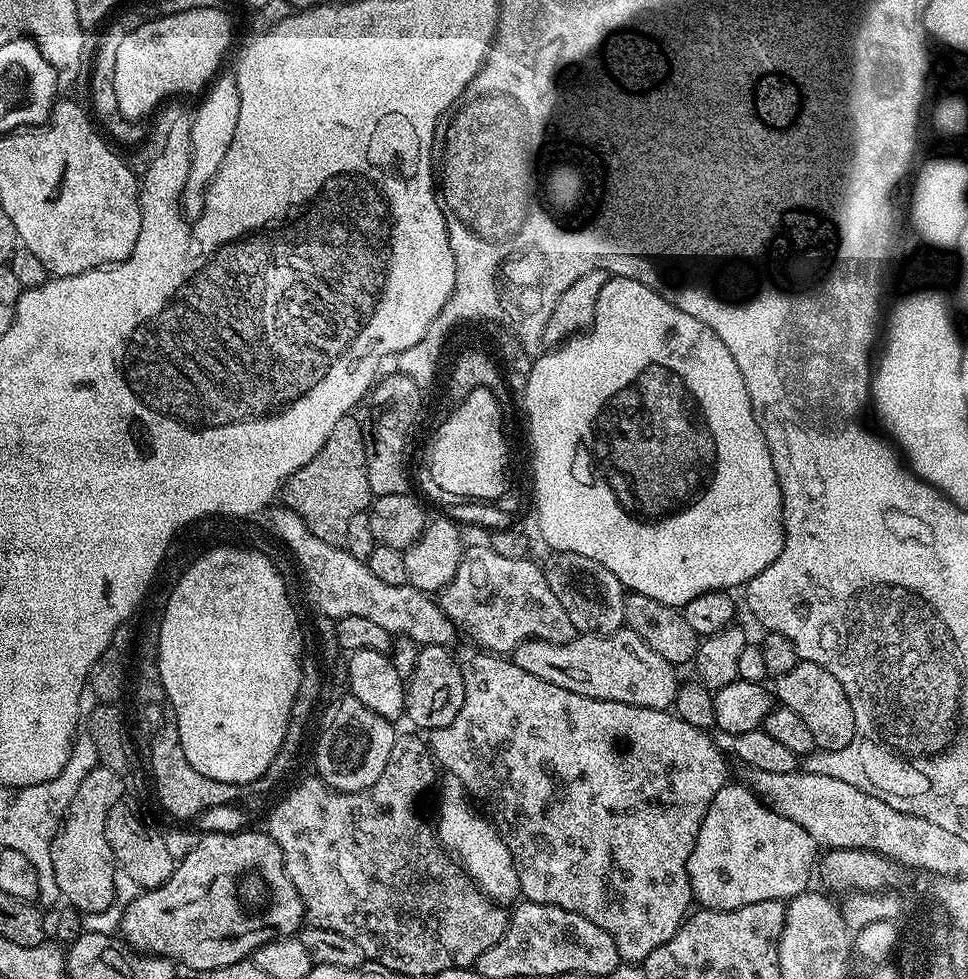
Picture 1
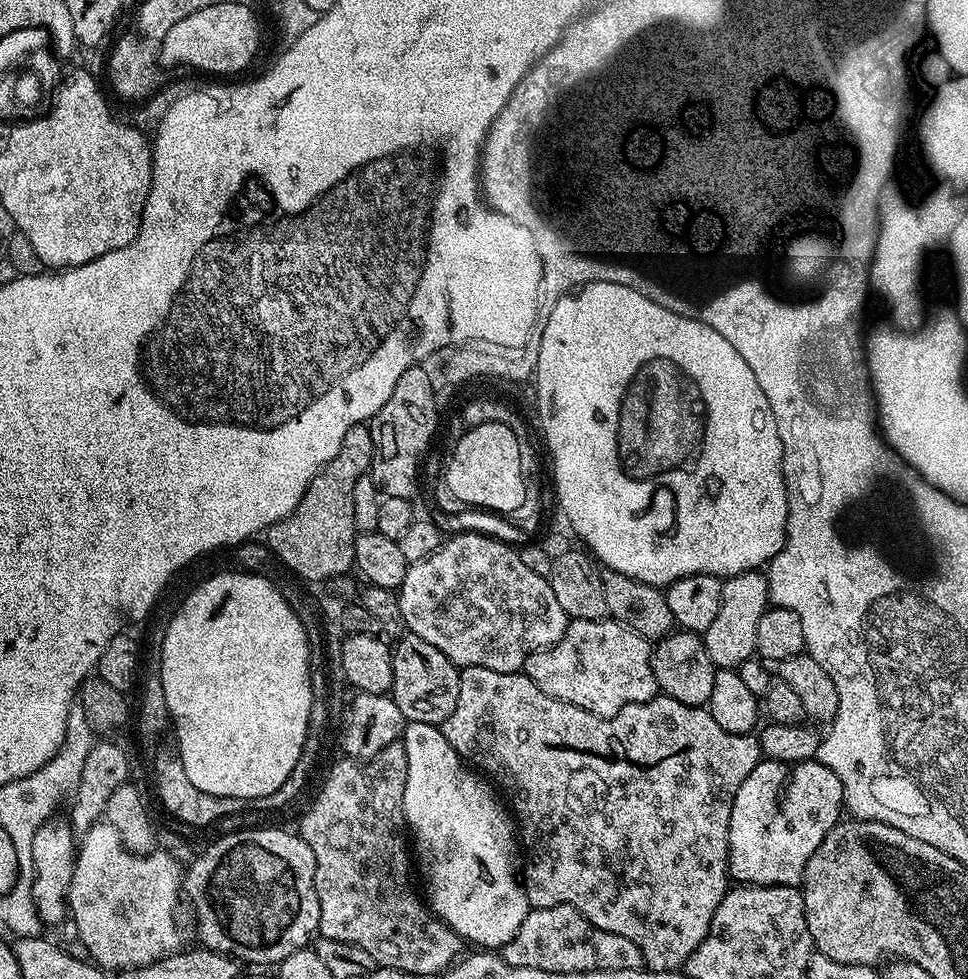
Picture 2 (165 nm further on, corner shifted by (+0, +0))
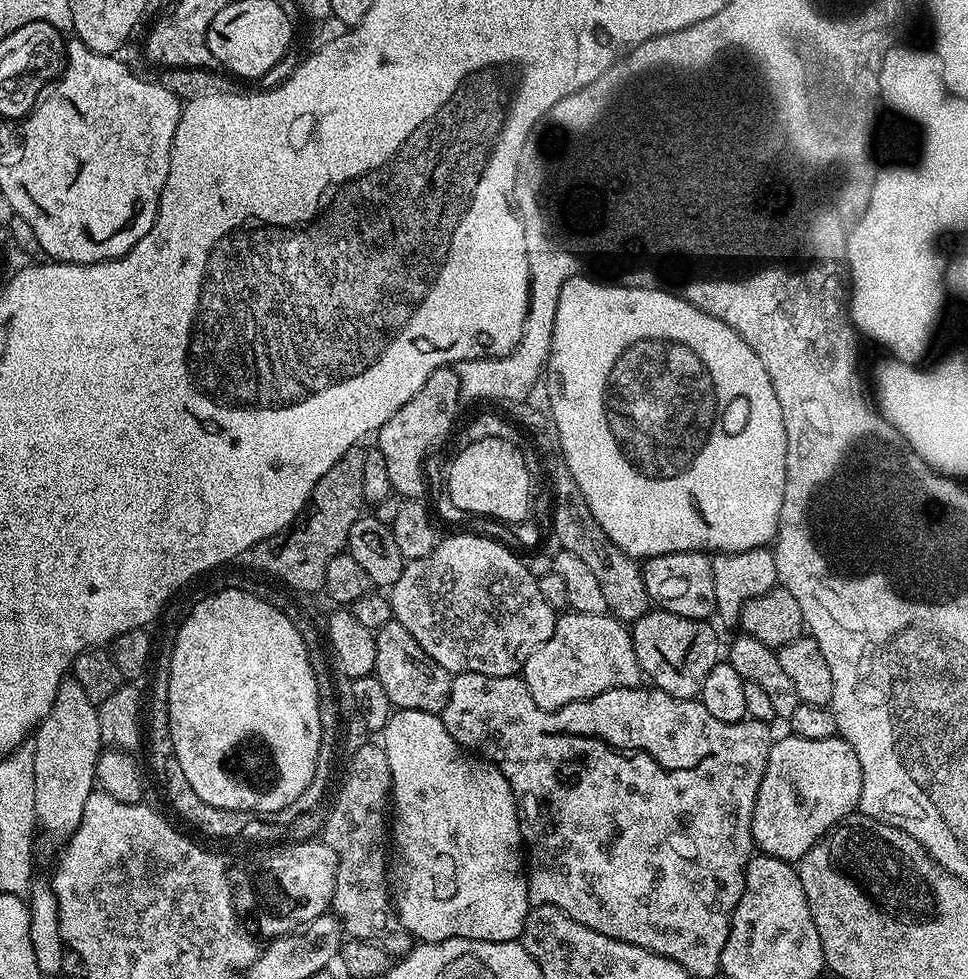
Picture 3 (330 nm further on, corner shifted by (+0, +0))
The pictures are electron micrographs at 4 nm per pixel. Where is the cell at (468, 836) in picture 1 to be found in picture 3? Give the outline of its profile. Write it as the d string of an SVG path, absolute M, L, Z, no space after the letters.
M422 710L393 711L388 717L388 724L382 730L382 747L390 762L392 775L391 803L396 804L396 817L390 820L390 867L386 872L386 883L390 889L390 900L400 921L400 927L409 937L420 942L433 944L450 938L470 938L482 942L519 941L524 934L524 920L530 907L528 902L528 882L522 867L522 837L520 834L520 809L516 807L516 796L506 777L500 773L495 764L461 748L460 743L448 733L443 719L437 713Z

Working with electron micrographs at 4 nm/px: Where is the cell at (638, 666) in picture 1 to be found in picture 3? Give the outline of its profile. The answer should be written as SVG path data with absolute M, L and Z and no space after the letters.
M568 610L557 615L552 637L526 658L522 679L530 690L530 698L534 698L540 708L554 712L567 704L594 698L606 690L637 687L642 673L627 623L611 614L599 616Z

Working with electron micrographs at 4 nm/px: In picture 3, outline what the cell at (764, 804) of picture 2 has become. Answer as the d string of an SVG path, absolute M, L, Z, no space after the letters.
M785 734L781 740L779 737L773 743L770 758L766 762L766 774L762 774L762 786L758 788L752 815L752 843L765 856L799 862L835 825L859 809L861 794L862 766L858 766L858 754L854 754L851 746L839 735L802 738Z

